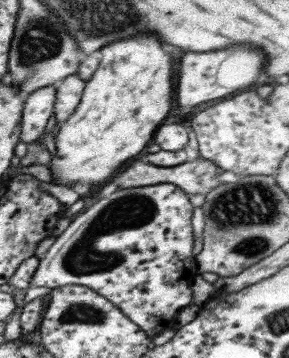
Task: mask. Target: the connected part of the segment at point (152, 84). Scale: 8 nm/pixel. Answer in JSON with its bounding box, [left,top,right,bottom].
[48,35,172,189]

